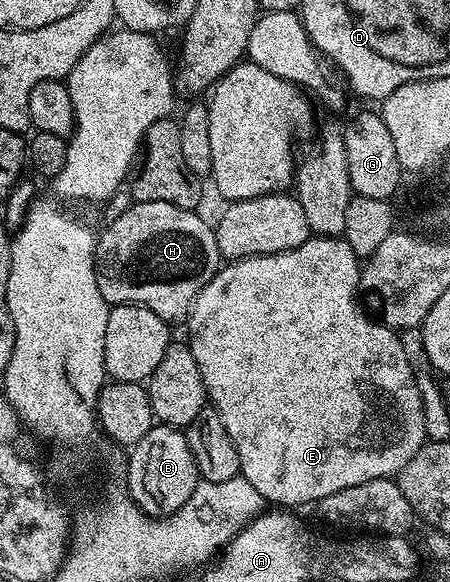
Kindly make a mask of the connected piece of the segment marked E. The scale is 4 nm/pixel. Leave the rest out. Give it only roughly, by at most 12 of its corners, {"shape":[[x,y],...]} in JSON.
{"shape":[[344,237],[228,261],[189,345],[264,503],[391,478],[416,367]]}

